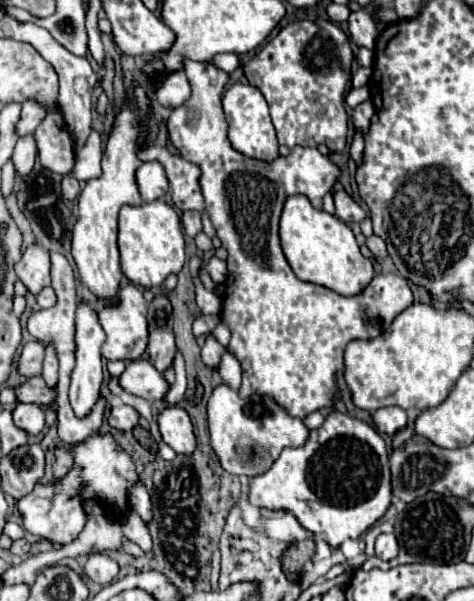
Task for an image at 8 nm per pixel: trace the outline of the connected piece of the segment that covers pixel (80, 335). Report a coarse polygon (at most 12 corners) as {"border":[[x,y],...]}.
{"border":[[87,300],[77,306],[77,364],[69,400],[85,416],[99,398],[105,332]]}

